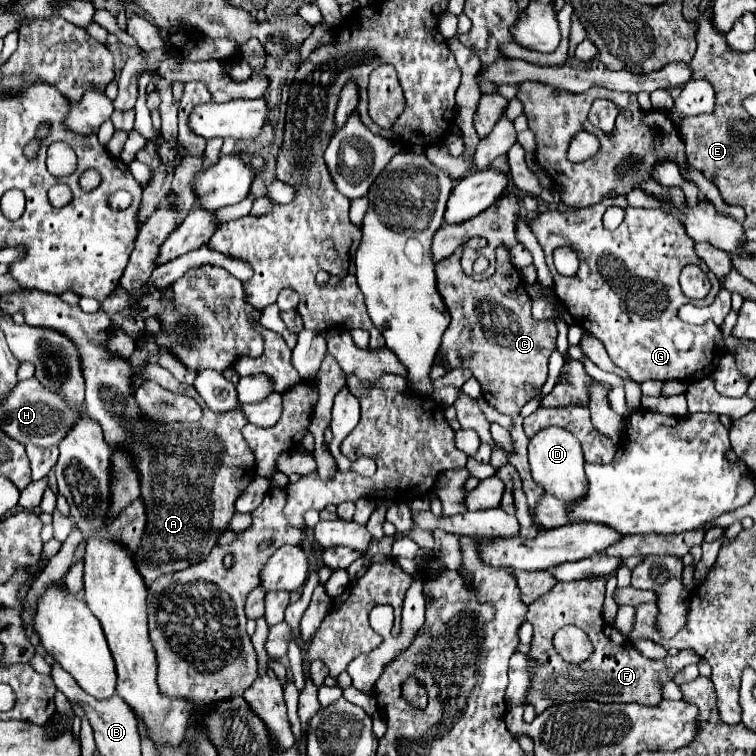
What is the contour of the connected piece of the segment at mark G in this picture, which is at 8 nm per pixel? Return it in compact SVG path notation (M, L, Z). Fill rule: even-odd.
M615 197L583 209L539 213L529 225L545 251L549 271L555 279L555 293L563 307L571 313L575 325L601 339L611 361L633 381L669 381L681 375L679 381L693 383L715 371L725 353L723 333L713 321L703 325L679 321L679 307L691 303L679 287L679 273L685 265L693 263L709 277L711 293L701 301L693 301L697 307L711 305L721 291L721 283L695 255L693 239L685 235L677 219L657 209L631 207L625 197ZM611 205L625 209L625 219L615 231L607 231L601 221ZM559 245L569 245L577 251L579 273L575 277L563 277L555 271L553 249Z

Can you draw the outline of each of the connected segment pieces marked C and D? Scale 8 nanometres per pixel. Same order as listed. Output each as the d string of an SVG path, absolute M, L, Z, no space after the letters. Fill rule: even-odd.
M497 247L497 269L485 281L475 281L461 269L461 251L443 259L443 263L435 265L437 291L449 311L451 323L443 333L441 353L447 357L447 363L455 367L467 367L473 371L473 377L479 381L483 397L489 405L493 405L499 413L517 417L521 407L539 395L541 385L547 379L549 355L555 349L557 341L557 325L555 321L535 321L531 315L531 297L527 295L521 273L511 263L507 247Z
M547 427L535 433L529 441L529 465L533 479L551 495L559 495L561 499L579 499L583 491L587 491L587 479L583 471L583 453L581 443L561 427Z

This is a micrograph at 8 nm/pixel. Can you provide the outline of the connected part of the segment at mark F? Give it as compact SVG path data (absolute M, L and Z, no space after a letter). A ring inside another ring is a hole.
M591 577L579 579L571 583L555 583L551 591L541 595L535 603L527 609L527 621L533 625L533 641L531 651L527 653L529 659L537 663L531 669L533 687L529 689L525 703L535 707L535 713L543 713L551 705L571 703L571 701L599 701L599 703L643 703L643 705L657 705L661 701L661 683L673 679L677 669L699 661L695 651L685 649L679 655L667 655L663 661L653 661L643 657L631 641L623 639L623 635L613 627L607 625L601 617L601 607L605 599L605 577ZM563 625L575 625L589 633L593 641L595 653L585 663L567 663L561 659L553 647L553 635Z

